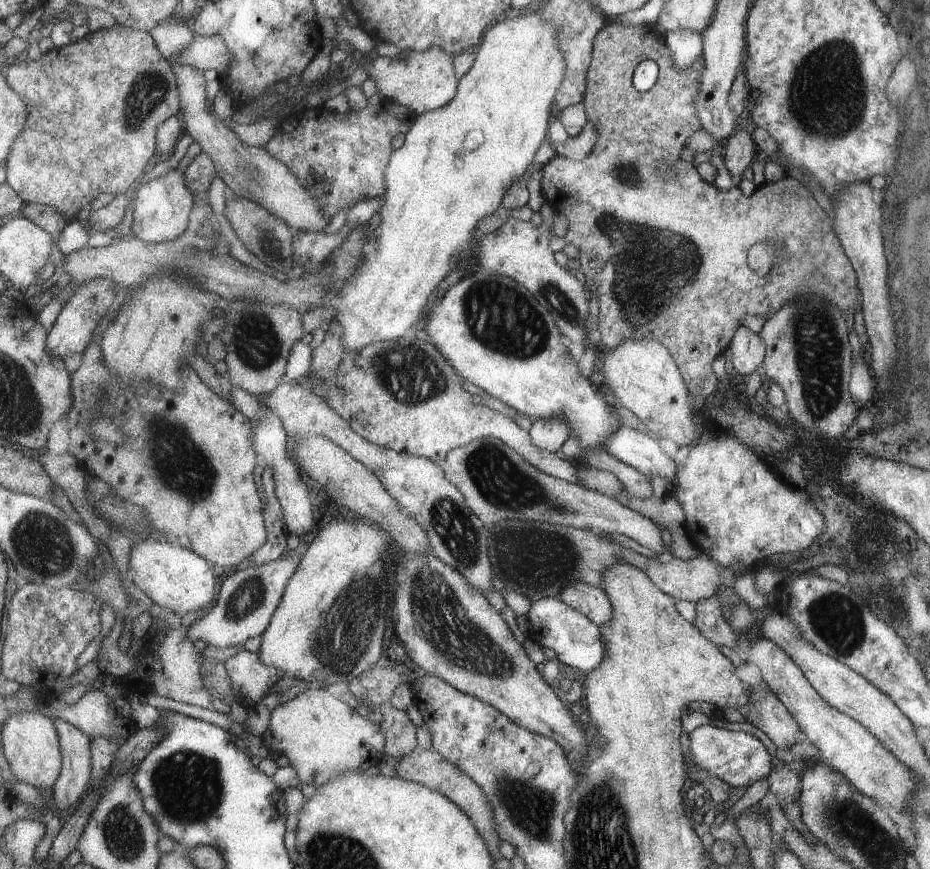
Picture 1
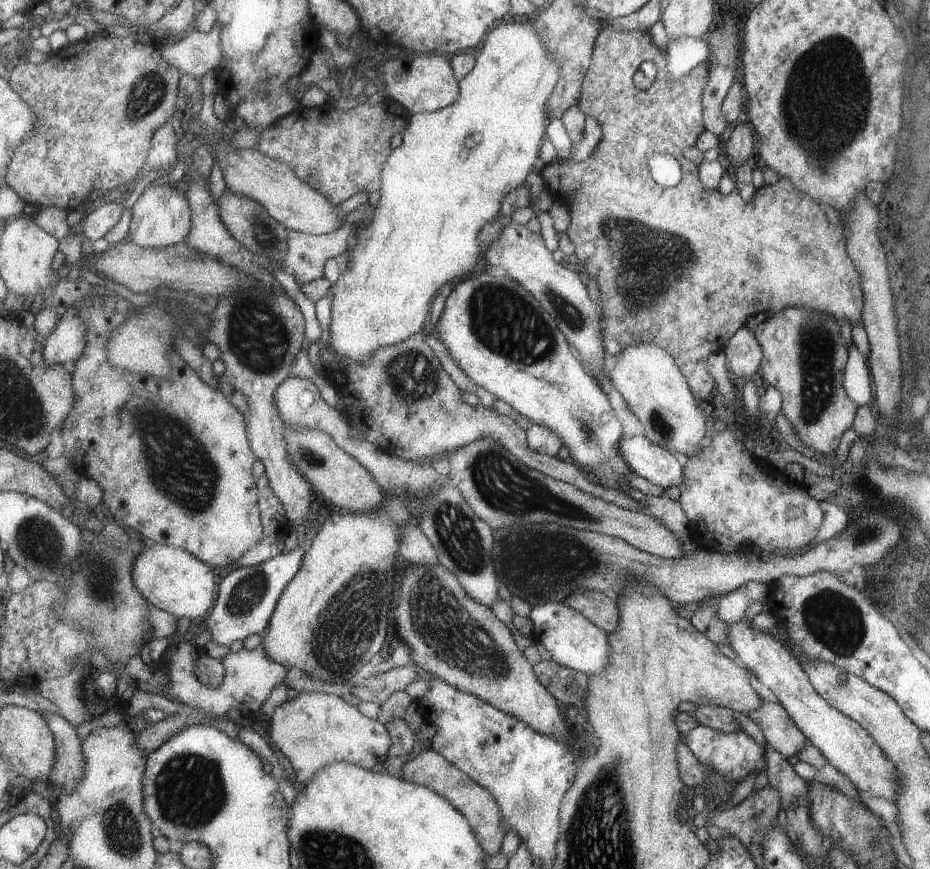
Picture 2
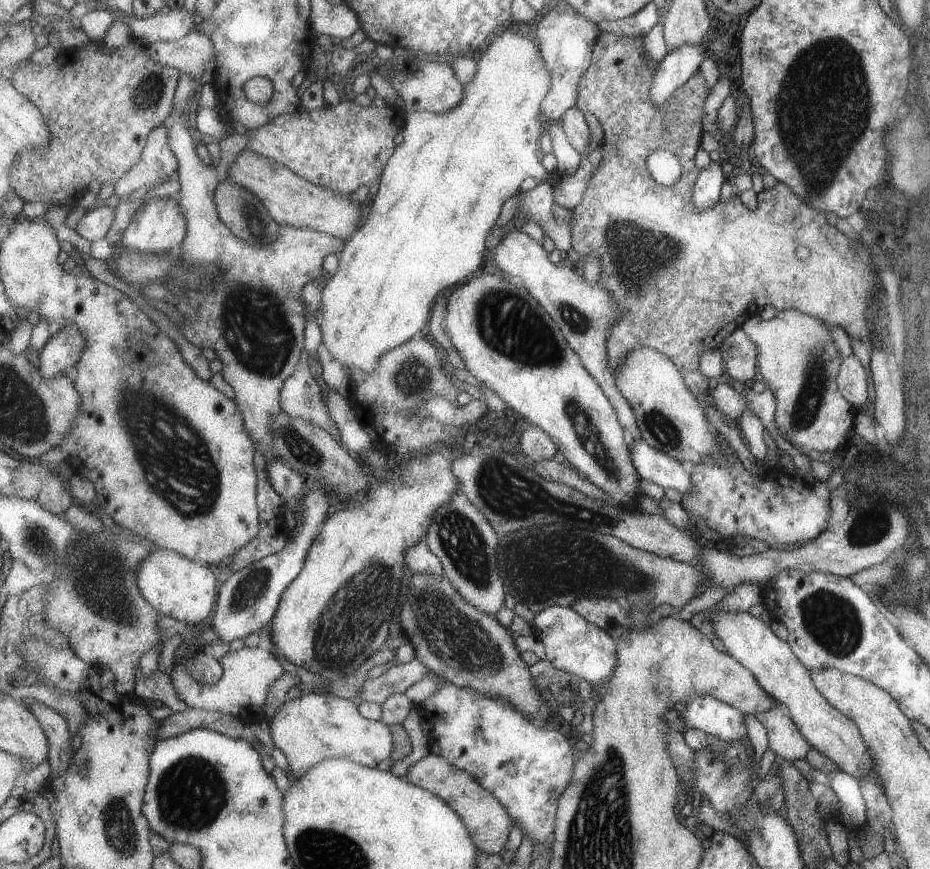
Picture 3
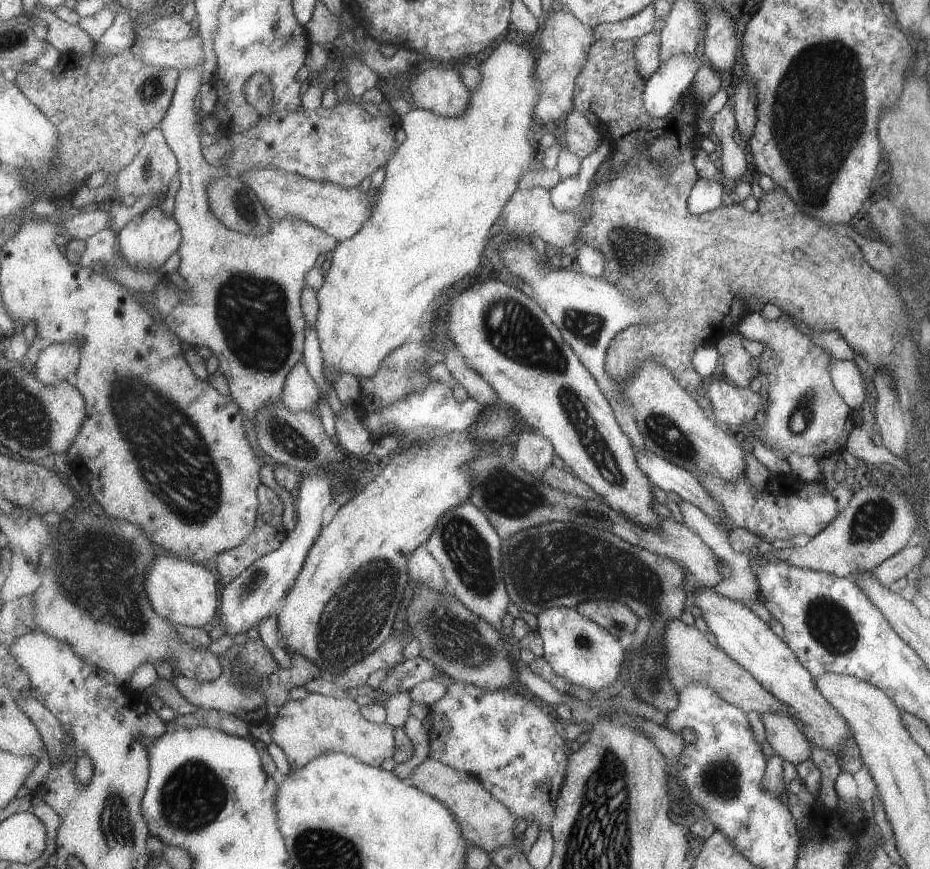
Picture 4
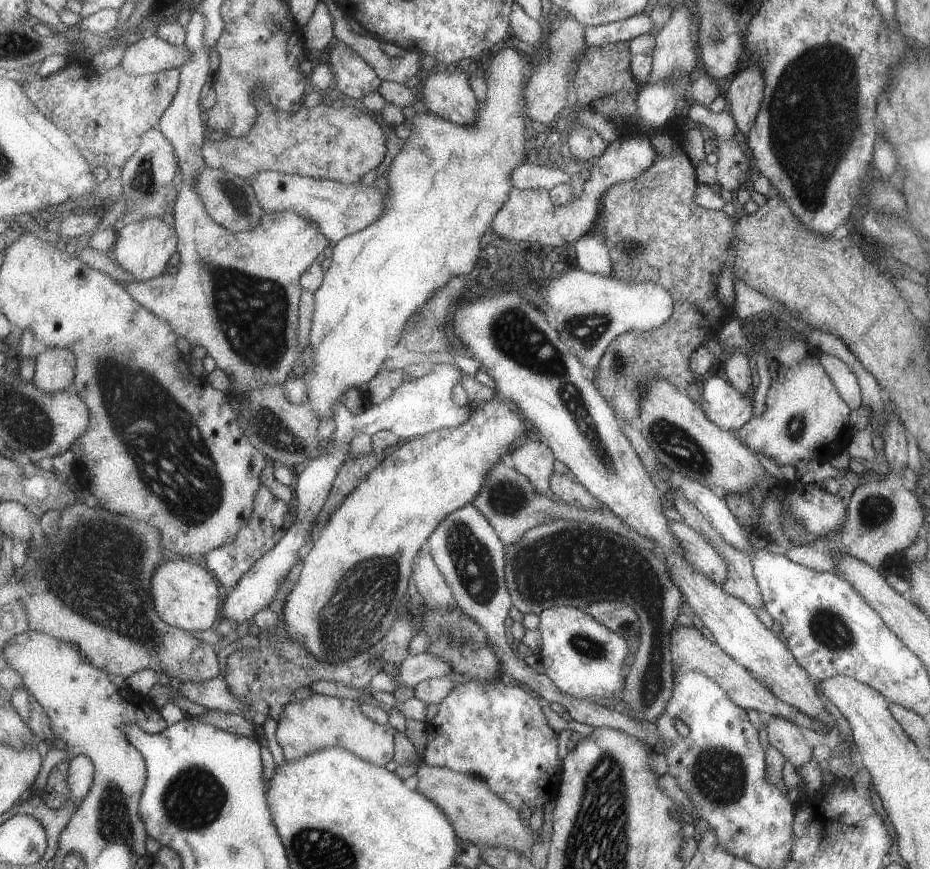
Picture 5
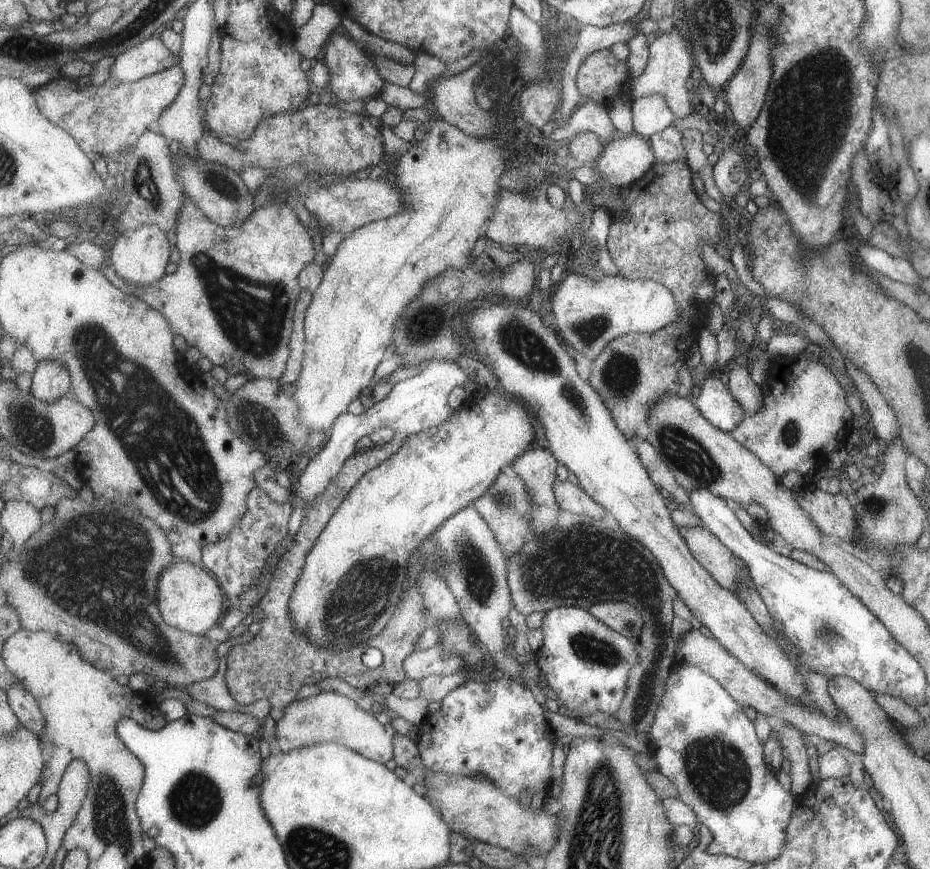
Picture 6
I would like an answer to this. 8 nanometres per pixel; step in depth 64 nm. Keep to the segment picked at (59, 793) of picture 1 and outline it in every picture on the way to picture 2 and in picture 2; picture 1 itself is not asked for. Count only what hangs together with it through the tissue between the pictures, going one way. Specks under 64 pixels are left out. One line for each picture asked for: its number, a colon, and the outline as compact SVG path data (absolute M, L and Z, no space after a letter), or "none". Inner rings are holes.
2: M47 712L43 714L45 722L51 724L55 742L57 742L57 764L51 772L53 786L61 786L67 792L73 792L79 782L85 778L85 752L83 752L83 740L77 736L77 728L61 714Z

